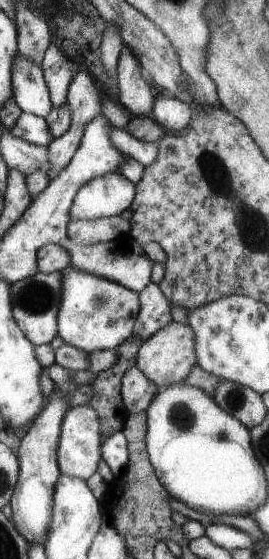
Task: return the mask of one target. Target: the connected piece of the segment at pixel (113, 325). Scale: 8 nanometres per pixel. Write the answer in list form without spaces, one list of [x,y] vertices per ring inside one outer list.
[[[68,265],[61,273],[61,294],[57,308],[57,336],[65,344],[85,352],[111,350],[133,332],[140,307],[138,293]]]

